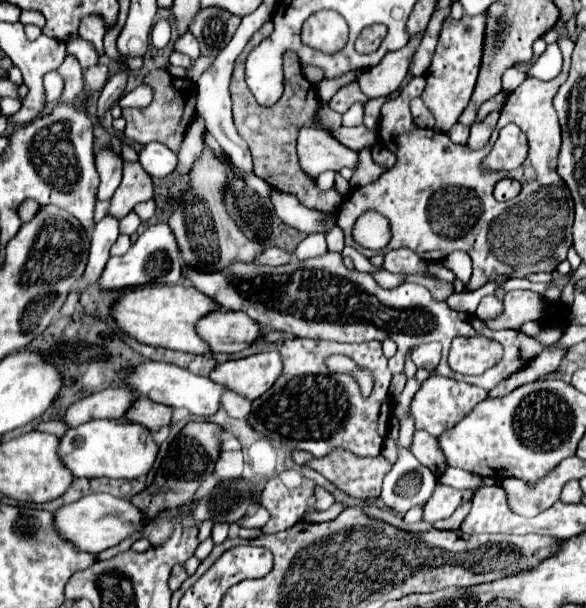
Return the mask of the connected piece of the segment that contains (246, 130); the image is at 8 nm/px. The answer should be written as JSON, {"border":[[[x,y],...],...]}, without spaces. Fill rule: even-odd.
{"border":[[[266,22],[260,30],[256,30],[256,34],[252,34],[252,38],[246,44],[248,48],[238,56],[238,60],[234,64],[234,72],[232,72],[232,80],[230,80],[230,94],[232,94],[232,112],[234,112],[236,130],[240,132],[240,136],[250,146],[252,162],[254,162],[254,174],[256,176],[266,180],[272,188],[280,188],[280,190],[296,194],[298,200],[304,202],[304,206],[308,206],[308,208],[334,212],[340,206],[342,196],[336,190],[330,190],[330,192],[316,190],[314,180],[308,180],[300,172],[300,166],[296,162],[294,142],[296,142],[298,128],[300,126],[314,126],[314,112],[318,108],[316,88],[312,84],[308,84],[308,80],[304,80],[304,76],[300,74],[298,54],[296,52],[286,52],[284,54],[284,94],[274,106],[264,108],[264,106],[256,104],[250,88],[246,86],[246,80],[244,80],[244,58],[256,44],[260,44],[264,38],[268,38],[272,34],[272,30],[274,30],[272,22]]]}

